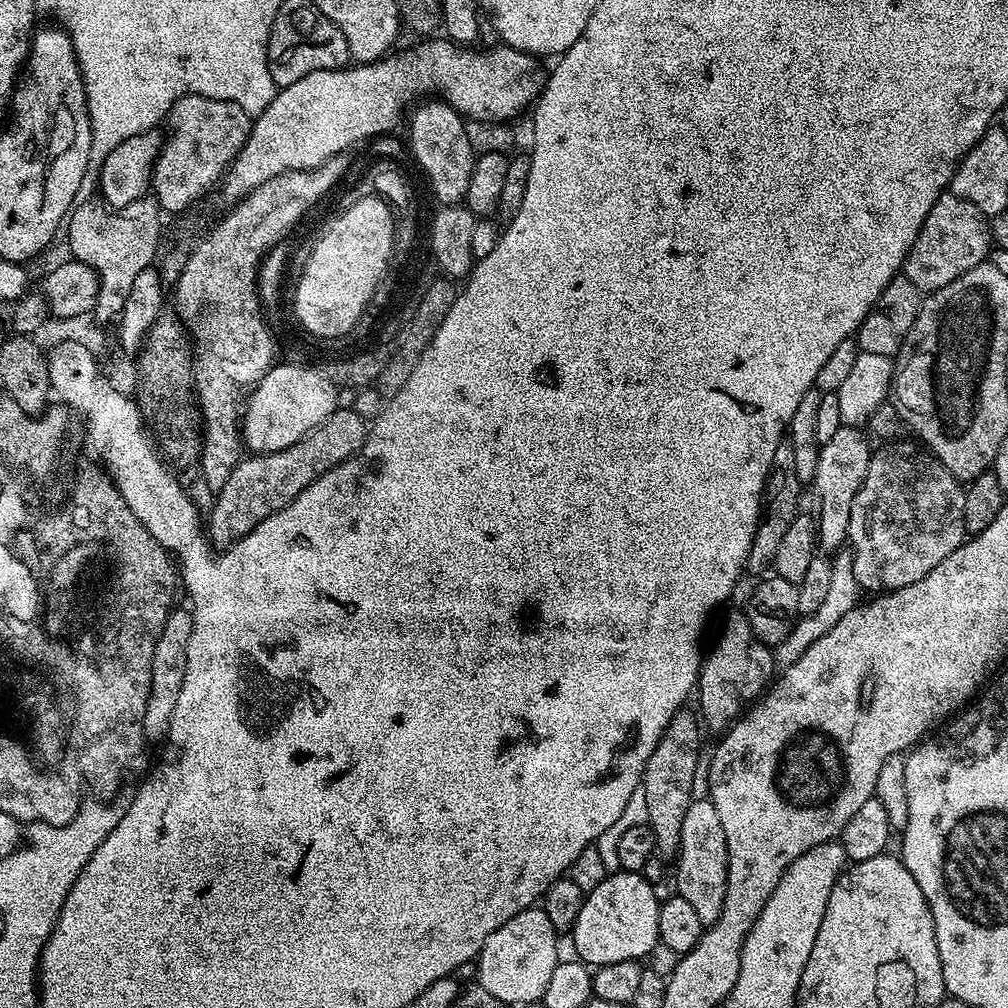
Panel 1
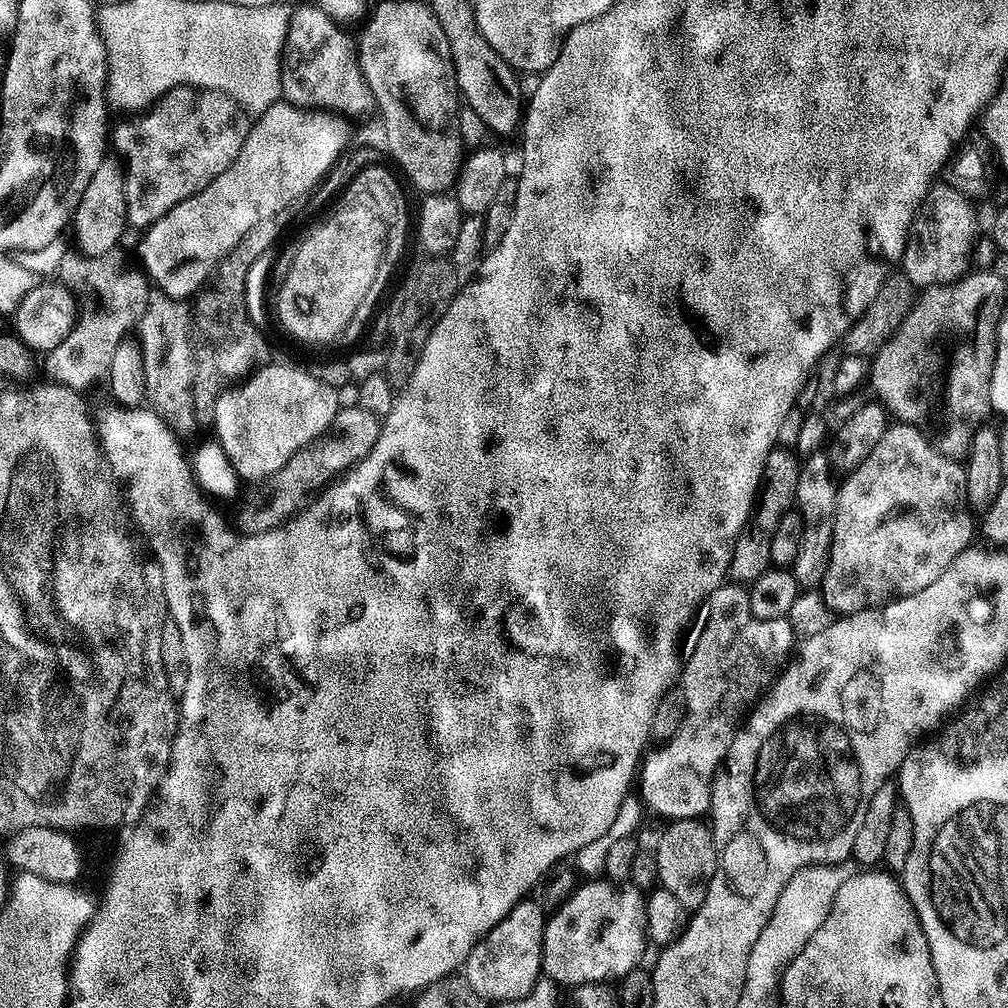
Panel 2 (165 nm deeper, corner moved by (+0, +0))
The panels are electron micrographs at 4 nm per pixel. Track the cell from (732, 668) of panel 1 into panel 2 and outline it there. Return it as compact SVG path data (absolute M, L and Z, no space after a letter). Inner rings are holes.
M725 582L712 591L706 601L707 612L708 621L692 653L689 656L687 653L682 664L682 687L688 707L686 718L671 739L657 747L660 748L657 752L649 751L643 757L638 772L638 795L641 801L647 807L649 804L658 815L668 816L669 821L700 818L709 811L712 782L730 750L730 742L736 736L750 706L755 705L771 688L794 652L794 633L790 621L787 618L763 620L754 615L750 610L748 588L743 584Z

